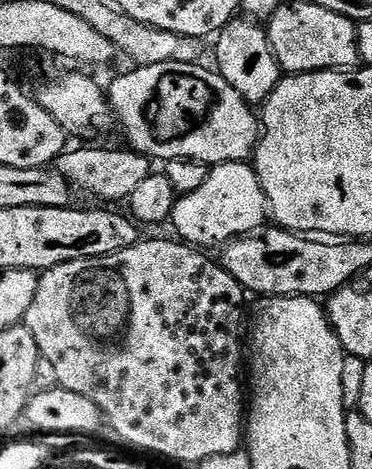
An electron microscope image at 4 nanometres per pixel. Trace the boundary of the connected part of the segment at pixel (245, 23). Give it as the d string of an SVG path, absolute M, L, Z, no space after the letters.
M236 16L226 28L220 30L215 42L214 69L246 102L262 104L277 88L281 77L281 67L275 58L266 29L258 21Z

